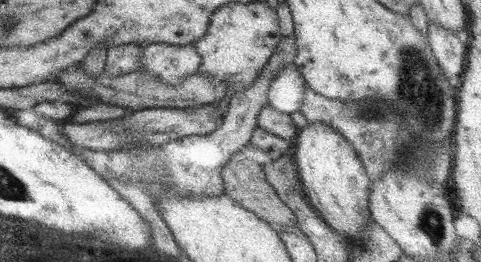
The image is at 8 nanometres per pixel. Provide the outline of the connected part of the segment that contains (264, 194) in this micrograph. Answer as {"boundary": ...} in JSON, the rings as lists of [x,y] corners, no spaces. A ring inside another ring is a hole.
{"boundary":[[[242,151],[234,153],[232,160],[226,163],[222,177],[224,179],[225,195],[232,197],[237,205],[255,213],[260,219],[267,221],[267,224],[271,224],[277,228],[281,226],[297,226],[293,211],[281,201],[274,187],[265,178],[266,175],[263,167],[248,160]]]}

